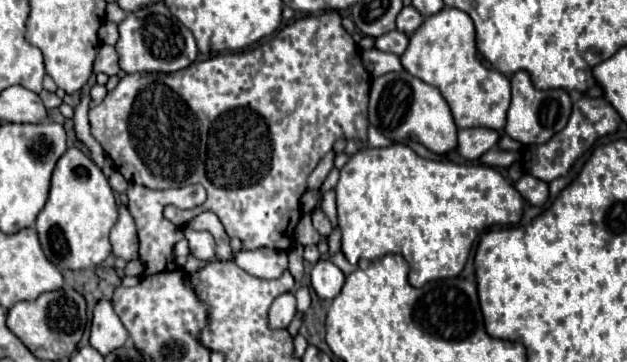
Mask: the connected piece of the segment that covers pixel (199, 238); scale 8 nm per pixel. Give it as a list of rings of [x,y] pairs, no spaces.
[[[185,228],[183,234],[185,234],[185,238],[189,242],[189,250],[195,258],[211,260],[215,256],[213,236],[209,236],[209,232],[199,232],[199,230],[193,230],[193,228]]]

